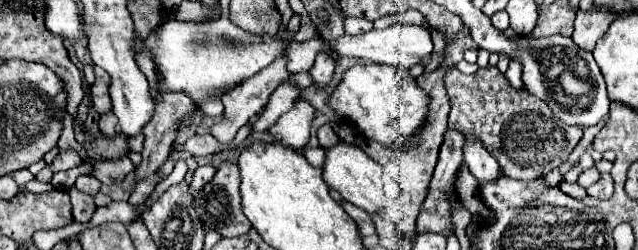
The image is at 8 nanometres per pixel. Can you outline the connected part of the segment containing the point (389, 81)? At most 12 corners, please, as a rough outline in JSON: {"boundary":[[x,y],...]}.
{"boundary":[[357,64],[329,104],[365,138],[403,148],[427,94],[405,68]]}

